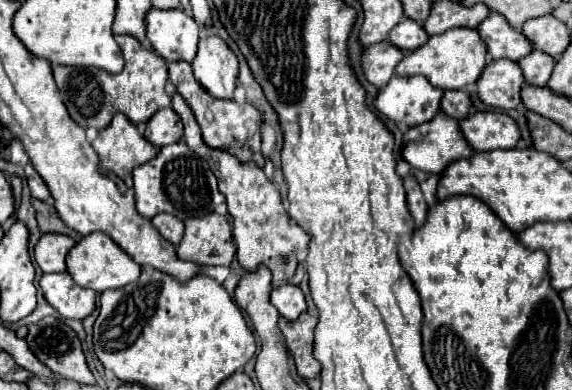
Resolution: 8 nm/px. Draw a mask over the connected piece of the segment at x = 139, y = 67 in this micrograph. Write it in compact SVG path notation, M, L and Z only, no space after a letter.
M115 36L121 40L121 50L125 56L125 68L121 74L109 74L95 68L73 68L73 66L53 66L53 76L61 98L71 114L71 118L81 126L95 126L103 130L111 124L117 112L131 118L133 124L147 122L157 110L171 106L171 96L165 92L167 84L167 62L153 50L145 48L133 36Z

